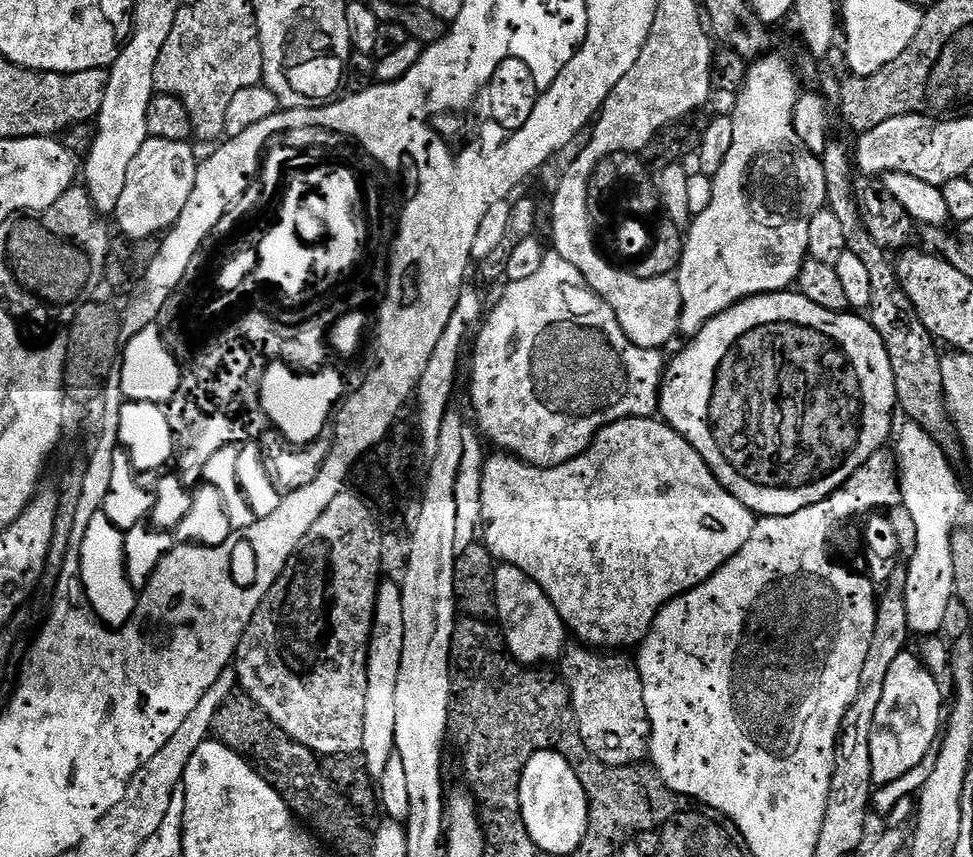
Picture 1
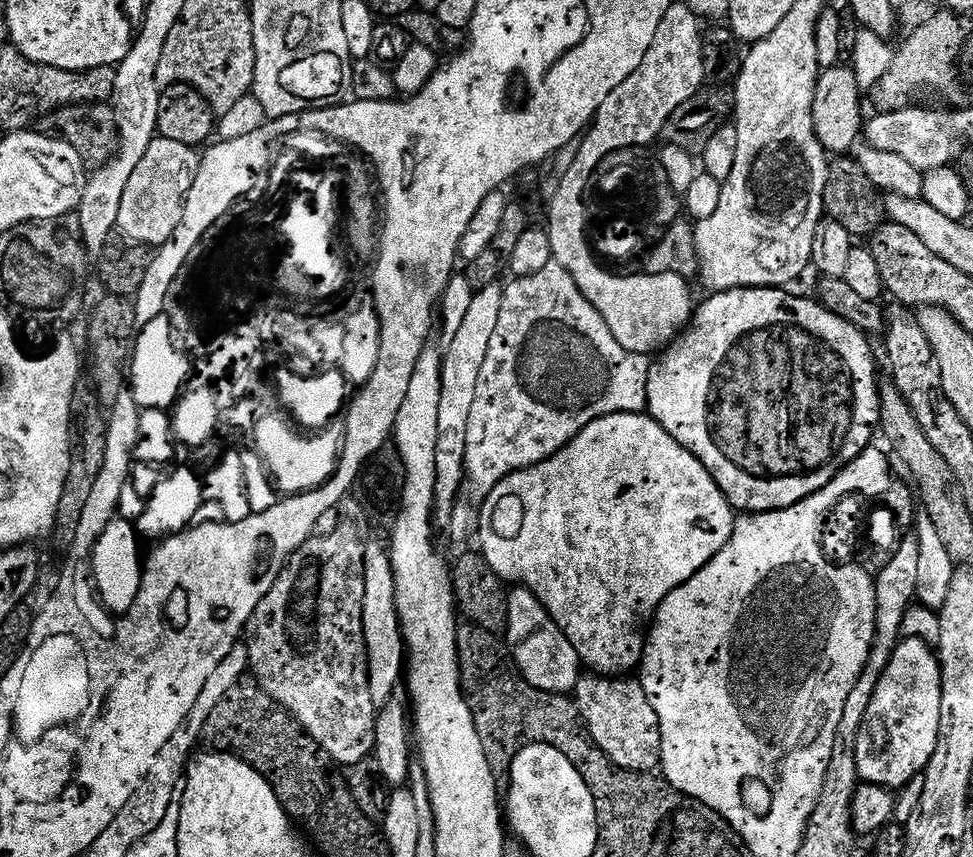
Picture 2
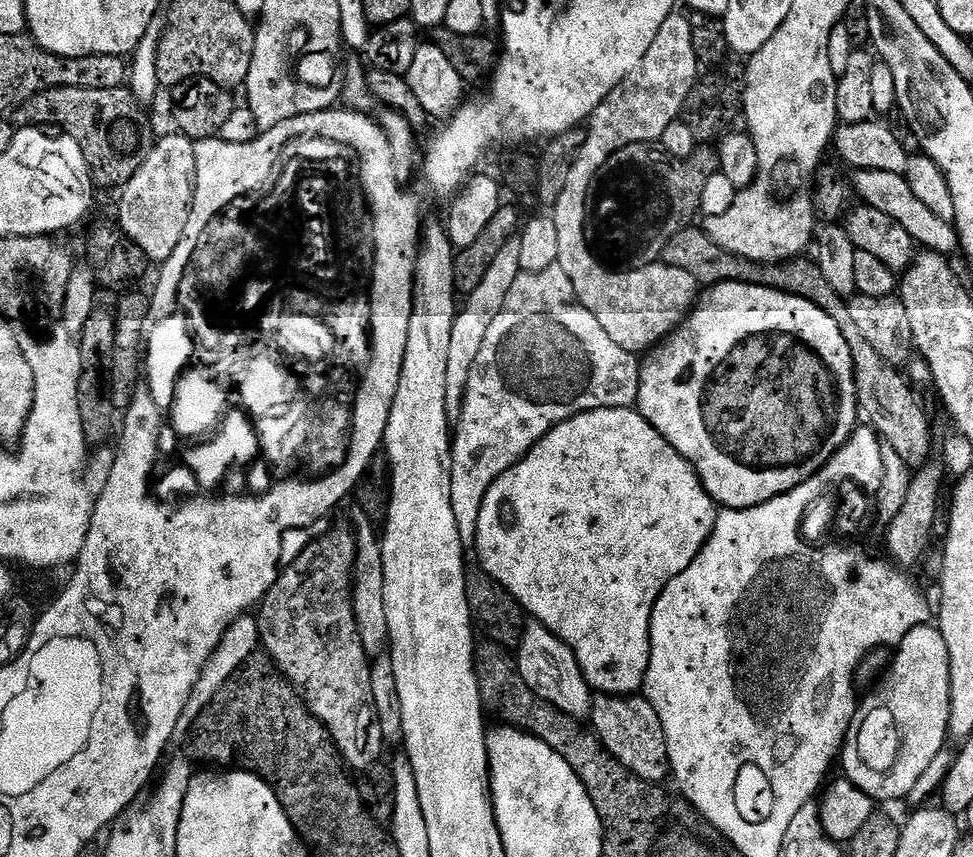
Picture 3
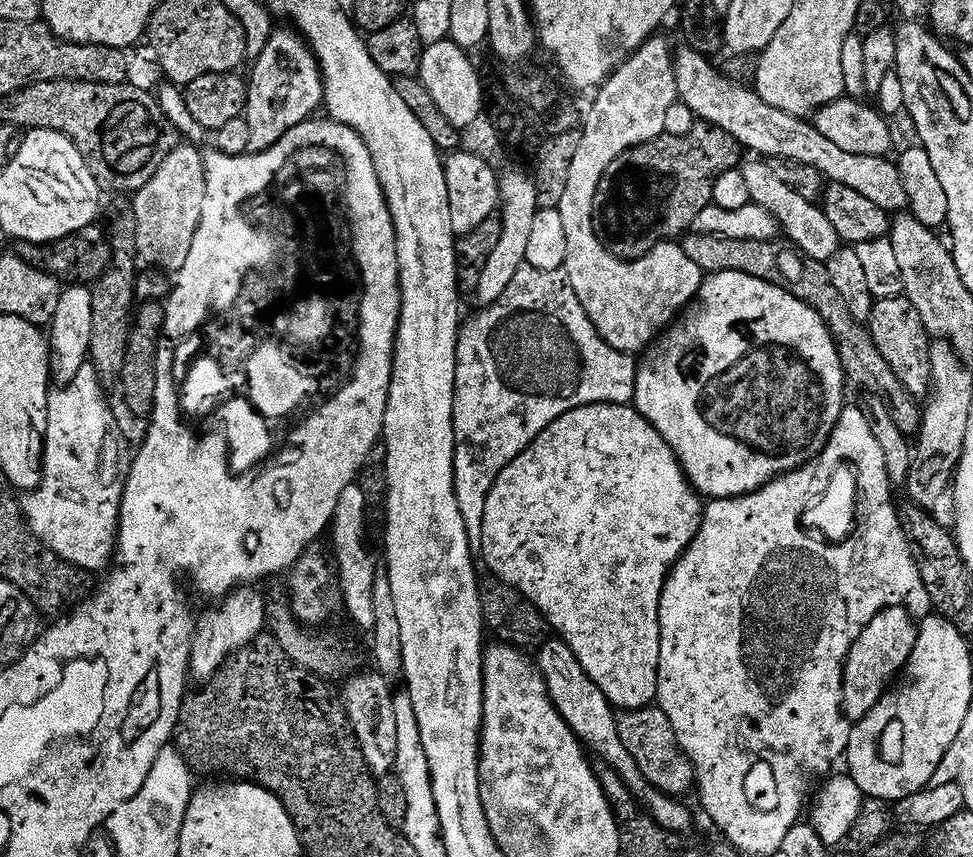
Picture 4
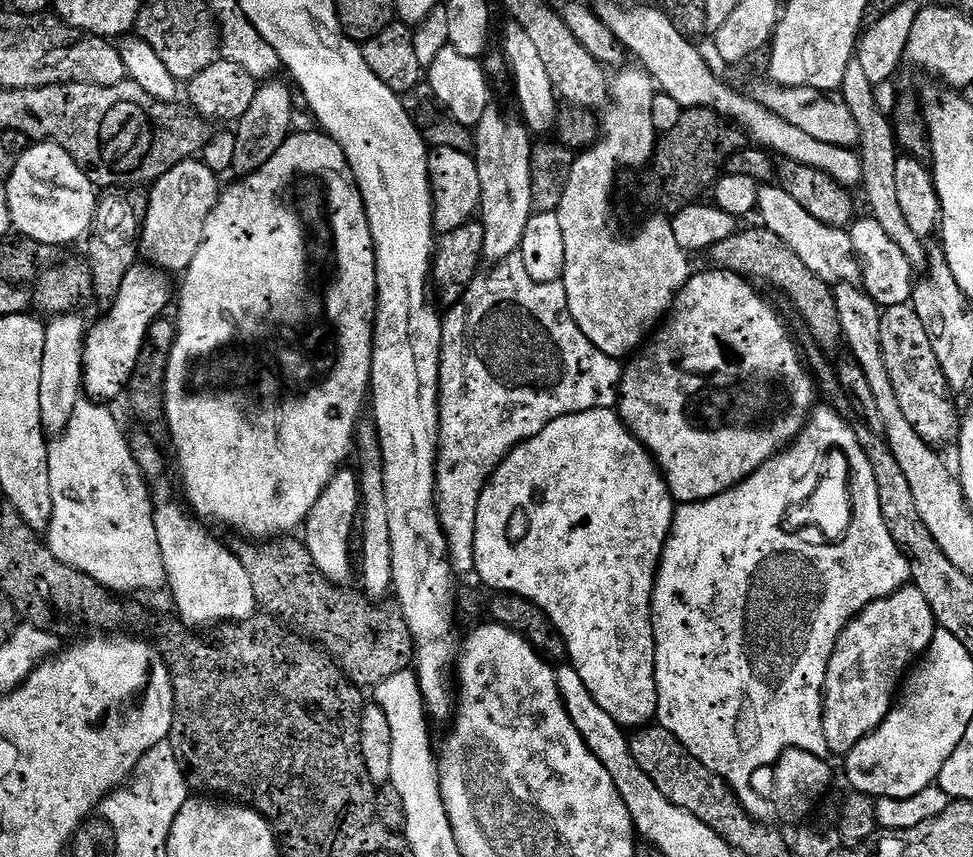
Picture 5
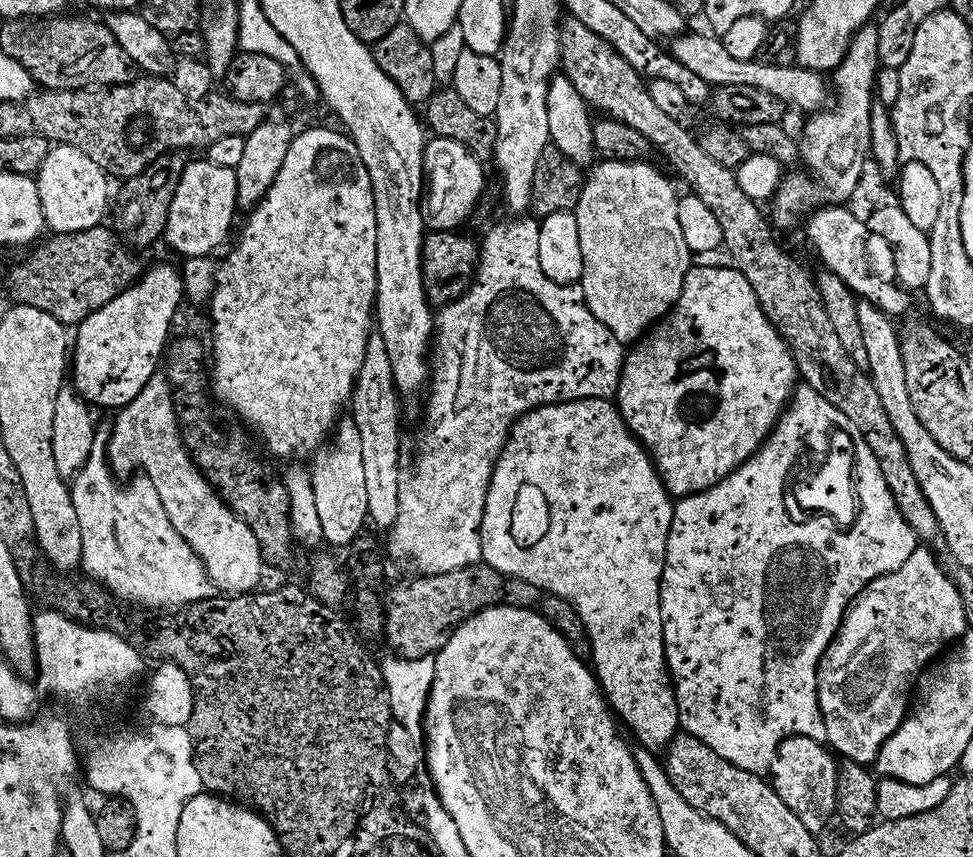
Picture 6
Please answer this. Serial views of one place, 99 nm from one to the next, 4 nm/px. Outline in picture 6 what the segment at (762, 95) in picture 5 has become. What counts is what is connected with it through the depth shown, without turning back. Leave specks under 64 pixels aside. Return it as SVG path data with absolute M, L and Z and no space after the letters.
M681 34L671 41L670 55L691 73L702 78L703 82L713 89L745 90L761 92L764 96L773 96L792 108L805 114L816 114L825 106L824 80L818 72L810 72L799 66L779 68L776 64L760 64L756 60L734 60L726 54L723 43L719 39L708 36L688 36Z

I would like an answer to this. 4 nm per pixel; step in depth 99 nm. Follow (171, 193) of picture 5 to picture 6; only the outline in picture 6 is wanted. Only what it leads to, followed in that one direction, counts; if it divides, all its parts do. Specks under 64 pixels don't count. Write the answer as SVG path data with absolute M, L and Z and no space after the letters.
M204 166L201 172L188 170L176 184L166 240L180 248L184 258L211 257L212 251L227 238L236 212L238 213L235 171L211 166Z

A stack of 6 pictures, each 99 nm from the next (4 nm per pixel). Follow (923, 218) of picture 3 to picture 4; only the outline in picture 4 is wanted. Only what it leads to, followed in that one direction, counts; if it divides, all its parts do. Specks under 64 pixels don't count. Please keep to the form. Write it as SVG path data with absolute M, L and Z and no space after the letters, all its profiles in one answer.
M687 46L681 48L681 52L679 49L674 56L676 95L679 103L685 104L696 115L697 121L721 128L740 143L741 149L748 151L749 148L757 152L757 157L793 160L814 166L814 170L822 173L825 181L848 186L862 198L874 202L874 206L883 212L900 214L908 208L899 167L893 161L891 164L891 159L846 154L811 123L766 106L751 87L743 88L727 80L718 69L712 68L713 61L709 57Z

